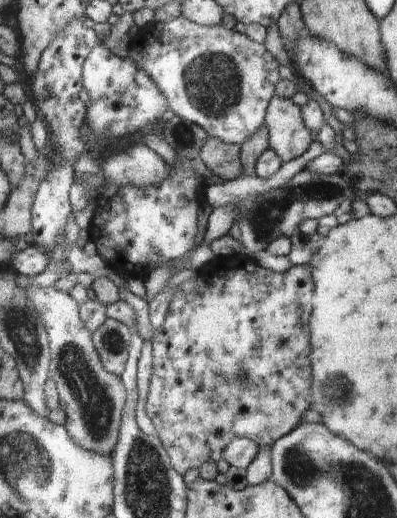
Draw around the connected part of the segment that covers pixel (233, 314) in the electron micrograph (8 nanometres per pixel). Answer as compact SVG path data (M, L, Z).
M245 256L214 257L207 265L197 270L197 275L185 281L179 291L173 295L171 305L165 317L163 327L155 330L153 335L153 375L151 378L150 394L147 403L147 413L154 422L159 437L163 440L173 467L187 475L191 469L201 469L205 463L219 463L224 458L226 449L234 443L237 437L253 439L260 447L272 448L279 439L289 435L294 429L305 422L303 416L312 408L314 403L313 388L315 387L314 365L312 363L312 317L315 305L312 302L312 292L316 282L313 277L311 263L293 266L287 273L279 273L259 265L251 257Z

